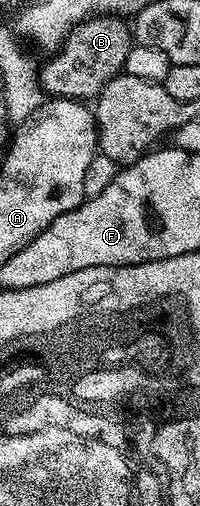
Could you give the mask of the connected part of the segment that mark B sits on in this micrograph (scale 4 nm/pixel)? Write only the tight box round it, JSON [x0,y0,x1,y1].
[38,16,134,99]

